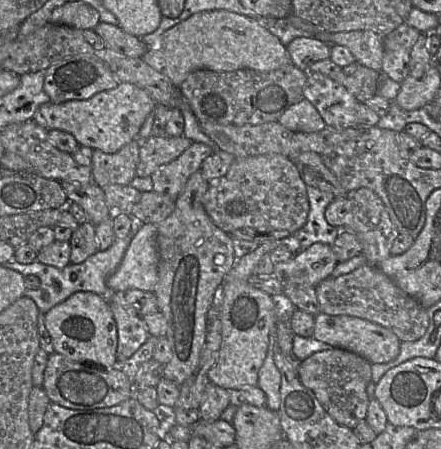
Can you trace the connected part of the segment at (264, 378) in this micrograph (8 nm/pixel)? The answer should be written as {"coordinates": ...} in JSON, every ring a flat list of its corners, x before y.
{"coordinates":[[270,337,268,351,258,372,258,384,267,397,267,408,276,411,280,408,281,374,274,363,274,337]]}

